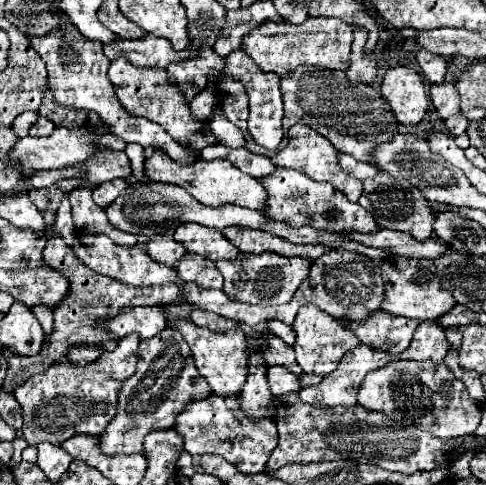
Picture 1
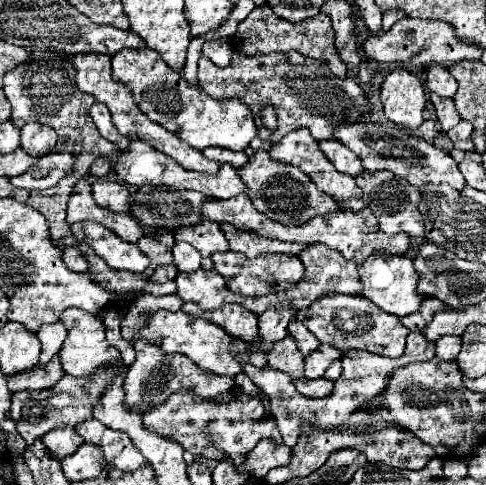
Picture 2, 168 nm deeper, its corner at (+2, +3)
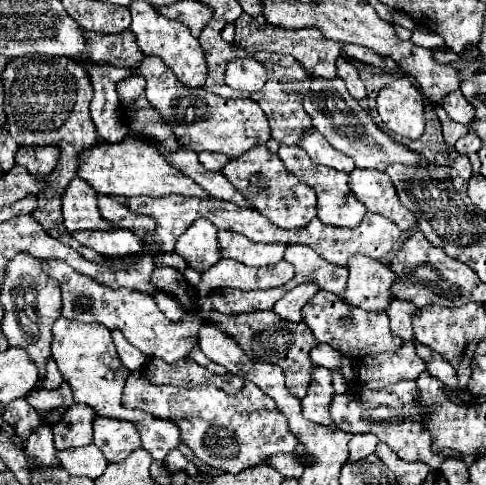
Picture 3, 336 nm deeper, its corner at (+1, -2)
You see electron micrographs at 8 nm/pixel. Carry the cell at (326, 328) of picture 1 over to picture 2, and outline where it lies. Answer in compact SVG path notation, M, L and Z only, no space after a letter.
M322 344L318 350L308 354L306 360L304 360L306 362L306 378L310 378L310 380L322 378L326 368L340 356L342 356L342 352L338 352L336 348L330 348L330 346Z

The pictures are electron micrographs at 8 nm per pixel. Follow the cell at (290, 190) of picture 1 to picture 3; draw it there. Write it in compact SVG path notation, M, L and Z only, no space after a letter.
M257 145L255 149L243 153L243 157L231 159L223 167L223 175L243 193L243 197L247 197L247 201L251 201L251 205L263 217L267 217L277 227L283 229L305 227L313 217L317 217L315 191L309 185L299 183L299 179L293 173L287 173L279 155L269 153L265 145Z

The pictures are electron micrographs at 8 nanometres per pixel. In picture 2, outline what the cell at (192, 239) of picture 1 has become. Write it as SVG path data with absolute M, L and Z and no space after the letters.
M202 220L198 224L174 230L174 238L192 244L202 256L212 256L214 252L228 252L228 244L220 232L220 226L210 220Z

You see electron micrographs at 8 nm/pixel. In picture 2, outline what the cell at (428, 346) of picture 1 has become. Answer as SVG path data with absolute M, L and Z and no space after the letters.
M410 332L408 334L408 342L406 342L406 352L402 358L384 358L366 350L350 350L342 356L342 364L344 364L344 372L342 376L334 382L334 396L326 396L326 400L310 400L304 398L292 384L290 376L286 376L284 372L272 368L272 366L264 366L264 368L256 368L250 364L250 350L246 352L236 352L230 350L234 354L234 358L242 364L244 372L250 376L250 380L264 392L264 396L270 400L270 412L278 424L278 430L282 432L282 438L286 444L296 444L298 438L302 436L302 424L300 422L310 422L312 428L318 430L340 430L346 422L348 416L358 410L358 404L362 404L362 400L366 400L366 396L376 396L378 392L382 392L390 380L390 376L394 374L394 370L408 366L410 362L426 362L432 360L436 356L434 352L434 344L430 344L422 332Z

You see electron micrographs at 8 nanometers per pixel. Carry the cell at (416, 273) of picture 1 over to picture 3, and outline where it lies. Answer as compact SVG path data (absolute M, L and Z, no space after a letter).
M363 255L351 257L347 269L347 291L341 293L339 297L365 311L387 311L387 307L395 299L391 295L395 271L387 263Z

